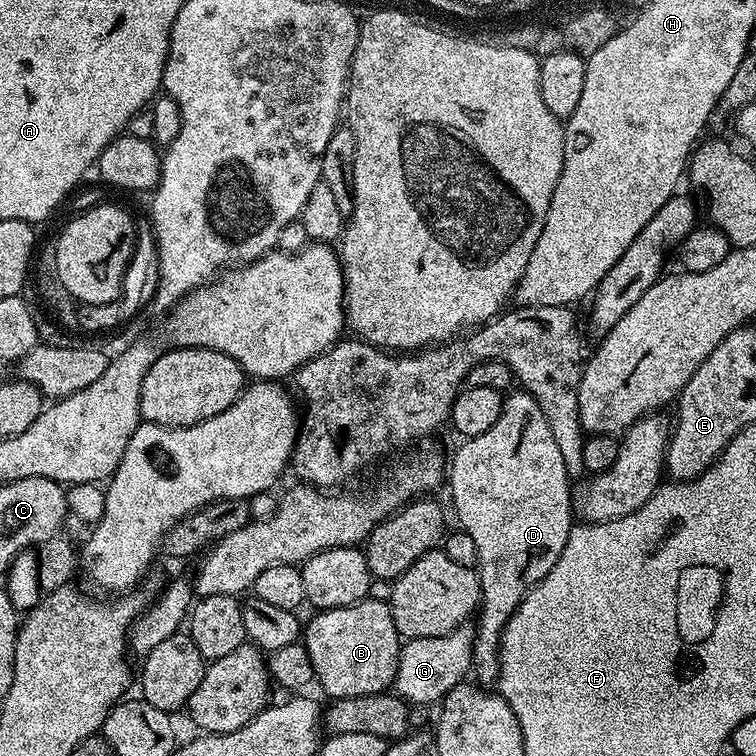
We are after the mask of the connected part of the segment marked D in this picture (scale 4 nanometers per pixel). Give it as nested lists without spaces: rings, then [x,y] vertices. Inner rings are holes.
[[[516,390],[505,395],[498,422],[494,422],[494,426],[490,426],[486,434],[467,437],[461,444],[464,445],[450,456],[446,488],[452,491],[452,508],[456,511],[457,522],[460,523],[457,525],[466,534],[470,534],[474,547],[478,549],[476,568],[480,578],[480,624],[475,625],[472,672],[481,685],[492,686],[497,683],[500,674],[500,635],[504,632],[506,622],[512,617],[525,594],[539,580],[546,578],[550,570],[554,570],[566,546],[568,535],[572,533],[574,488],[573,485],[568,485],[570,477],[566,462],[562,458],[562,450],[558,450],[558,442],[554,442],[550,422],[546,422],[542,406],[538,406],[538,402],[529,392]]]

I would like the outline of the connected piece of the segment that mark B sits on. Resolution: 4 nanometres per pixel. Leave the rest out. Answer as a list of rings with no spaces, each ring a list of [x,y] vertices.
[[[365,598],[357,604],[341,608],[325,608],[315,613],[312,621],[305,623],[302,628],[302,643],[310,654],[312,675],[315,683],[320,683],[322,691],[328,698],[341,700],[347,696],[365,696],[388,692],[396,683],[396,671],[400,665],[400,650],[402,637],[394,626],[392,609],[385,601]]]

